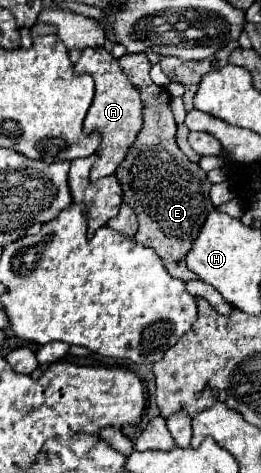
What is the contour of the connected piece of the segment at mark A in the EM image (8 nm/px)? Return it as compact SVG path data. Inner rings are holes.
M105 47L103 49L83 49L79 61L75 63L75 71L89 73L95 81L95 99L85 117L85 129L101 131L101 135L103 135L101 145L97 149L99 161L91 169L91 181L97 183L99 177L107 177L107 175L115 173L119 163L125 159L127 149L137 139L141 125L143 125L143 103L141 103L141 95L135 89L135 85L119 69L119 61Z

